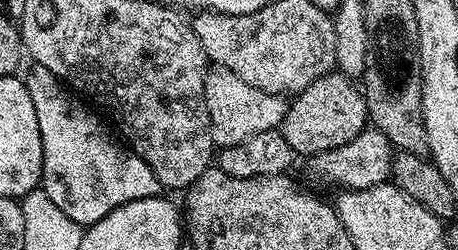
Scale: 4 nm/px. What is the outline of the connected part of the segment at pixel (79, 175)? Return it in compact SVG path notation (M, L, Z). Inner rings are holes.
M31 64L28 68L27 74L25 73L25 81L27 84L27 91L31 93L31 99L33 100L33 108L37 111L37 124L41 128L41 148L43 149L43 180L41 183L41 189L49 196L49 200L53 200L53 204L57 204L57 208L61 208L61 212L65 216L69 216L69 220L73 220L84 228L91 226L97 220L101 220L105 216L109 216L109 212L113 212L117 208L121 208L125 204L129 204L133 200L141 200L142 198L158 198L164 193L165 188L157 180L157 176L153 172L153 168L149 168L149 164L145 164L145 160L141 160L141 156L132 152L130 149L124 148L119 150L119 146L113 139L107 135L105 127L99 123L99 118L94 114L94 109L86 110L81 103L80 99L76 97L74 93L64 83L60 82L57 75L53 72L49 72L49 68L40 66L38 64Z

